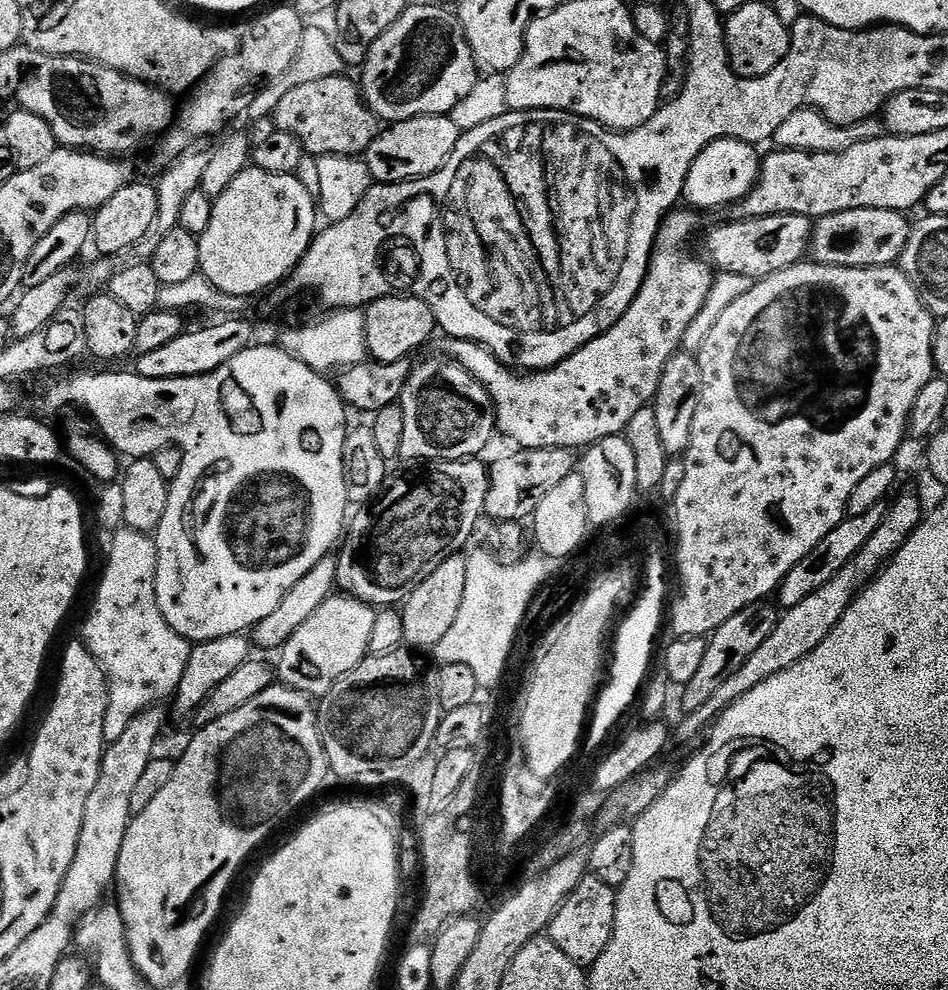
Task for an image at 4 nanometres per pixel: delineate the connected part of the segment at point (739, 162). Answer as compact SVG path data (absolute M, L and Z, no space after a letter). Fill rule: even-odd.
M716 140L707 144L702 154L694 158L690 174L686 174L683 203L692 210L724 208L727 204L739 205L741 200L747 198L756 185L756 179L760 177L762 156L756 152L759 151L744 140Z

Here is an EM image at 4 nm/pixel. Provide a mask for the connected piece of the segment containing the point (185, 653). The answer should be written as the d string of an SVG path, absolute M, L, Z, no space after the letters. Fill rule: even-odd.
M121 526L111 533L108 565L96 588L92 613L84 624L83 643L98 658L108 679L105 741L122 738L126 726L147 708L171 697L182 682L192 648L170 625L158 606L156 571L158 550L149 533Z

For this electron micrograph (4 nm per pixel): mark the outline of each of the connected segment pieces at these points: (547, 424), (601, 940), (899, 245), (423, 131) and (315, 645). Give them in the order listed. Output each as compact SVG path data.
M673 210L661 220L660 234L656 238L652 260L648 263L648 273L626 314L618 318L613 328L567 356L560 364L525 374L506 367L490 349L475 344L473 340L452 340L449 343L447 355L461 364L489 392L499 435L509 436L516 446L524 450L587 450L602 438L621 435L627 429L630 418L655 401L662 370L666 370L666 362L670 362L670 358L681 351L686 332L702 310L714 279L713 265L707 259L688 252L688 239L696 232L697 213L692 210L680 211Z
M591 874L584 877L578 886L574 886L574 892L554 914L554 918L548 923L546 935L551 939L571 962L588 970L602 954L606 954L606 946L610 946L610 938L614 934L614 918L616 917L617 889L606 886L598 877Z
M851 208L821 216L812 230L810 256L815 263L839 268L886 268L899 261L913 225L902 212L881 208Z
M451 115L419 116L409 120L398 120L387 125L385 130L377 131L366 153L366 172L377 184L403 184L405 180L418 180L422 176L433 176L450 158L454 146L458 146L461 132L454 126Z
M344 594L329 596L294 634L279 649L280 668L278 664L279 683L287 688L305 692L313 698L323 698L327 692L354 666L361 664L365 656L369 655L370 634L374 630L374 618L377 609L371 604L356 599L355 595Z

